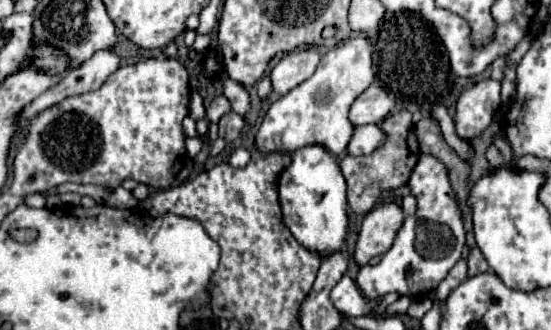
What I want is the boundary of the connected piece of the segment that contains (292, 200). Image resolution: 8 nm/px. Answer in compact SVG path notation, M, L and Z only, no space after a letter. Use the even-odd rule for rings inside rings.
M302 147L292 155L290 165L278 177L278 199L282 207L284 225L290 229L294 239L310 253L326 259L346 245L346 183L336 159L324 147Z

